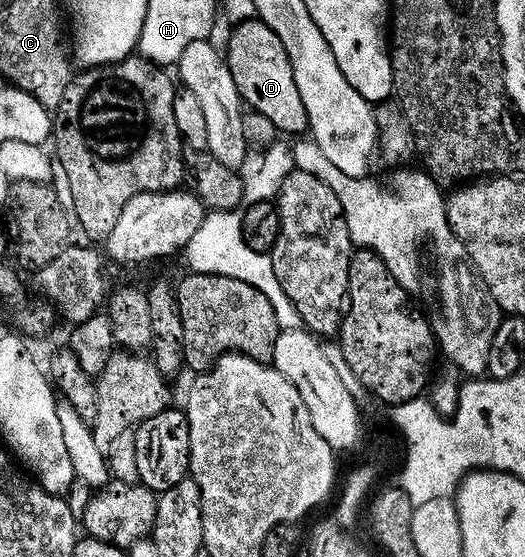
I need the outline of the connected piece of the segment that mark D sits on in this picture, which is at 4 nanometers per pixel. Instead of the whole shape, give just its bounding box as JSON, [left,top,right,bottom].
[226,19,308,134]

